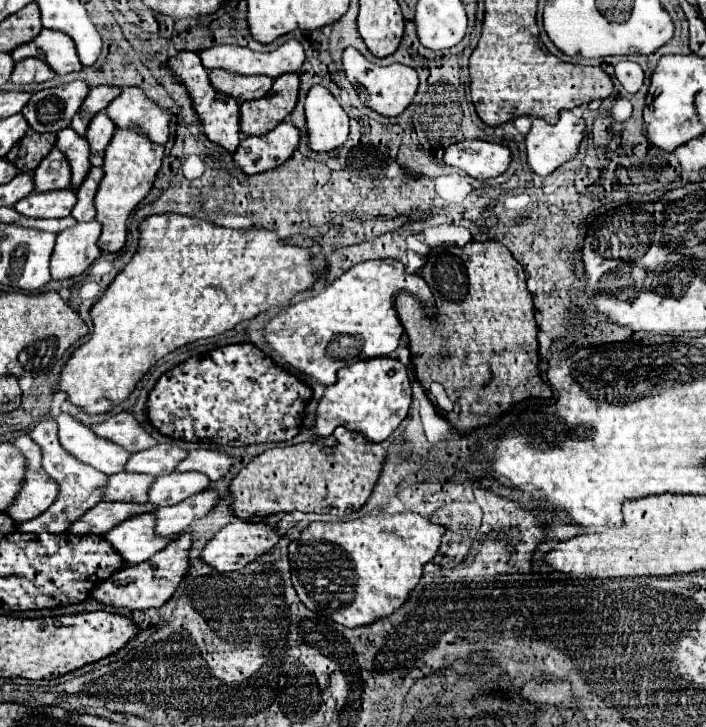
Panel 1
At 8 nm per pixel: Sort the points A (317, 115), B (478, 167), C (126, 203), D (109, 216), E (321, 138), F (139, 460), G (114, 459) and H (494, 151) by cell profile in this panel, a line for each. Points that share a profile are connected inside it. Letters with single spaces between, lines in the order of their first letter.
A E
B H
C D
F
G

